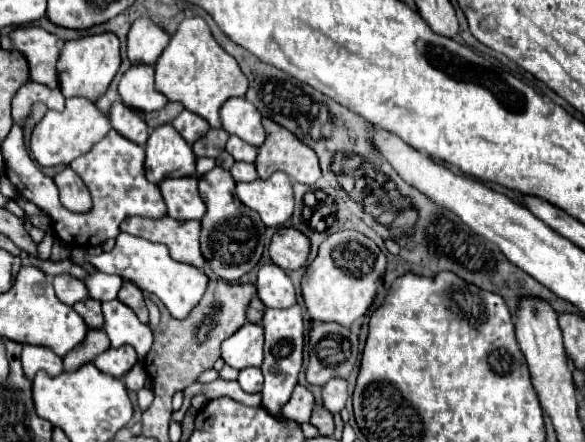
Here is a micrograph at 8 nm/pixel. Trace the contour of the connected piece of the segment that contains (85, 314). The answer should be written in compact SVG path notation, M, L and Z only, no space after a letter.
M85 299L85 301L75 303L73 309L83 317L87 327L101 329L101 323L103 323L103 319L101 319L101 303L97 303L95 299Z

